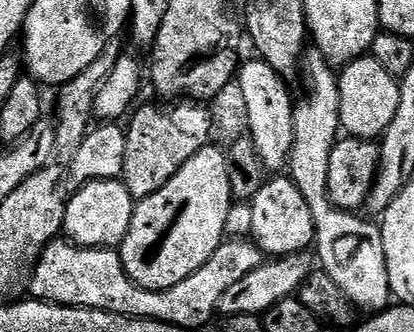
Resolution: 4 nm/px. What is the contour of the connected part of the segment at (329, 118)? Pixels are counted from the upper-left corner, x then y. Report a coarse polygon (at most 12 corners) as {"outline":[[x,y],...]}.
{"outline":[[301,59],[289,177],[322,270],[356,311],[392,305],[383,231],[327,194],[339,80]]}

